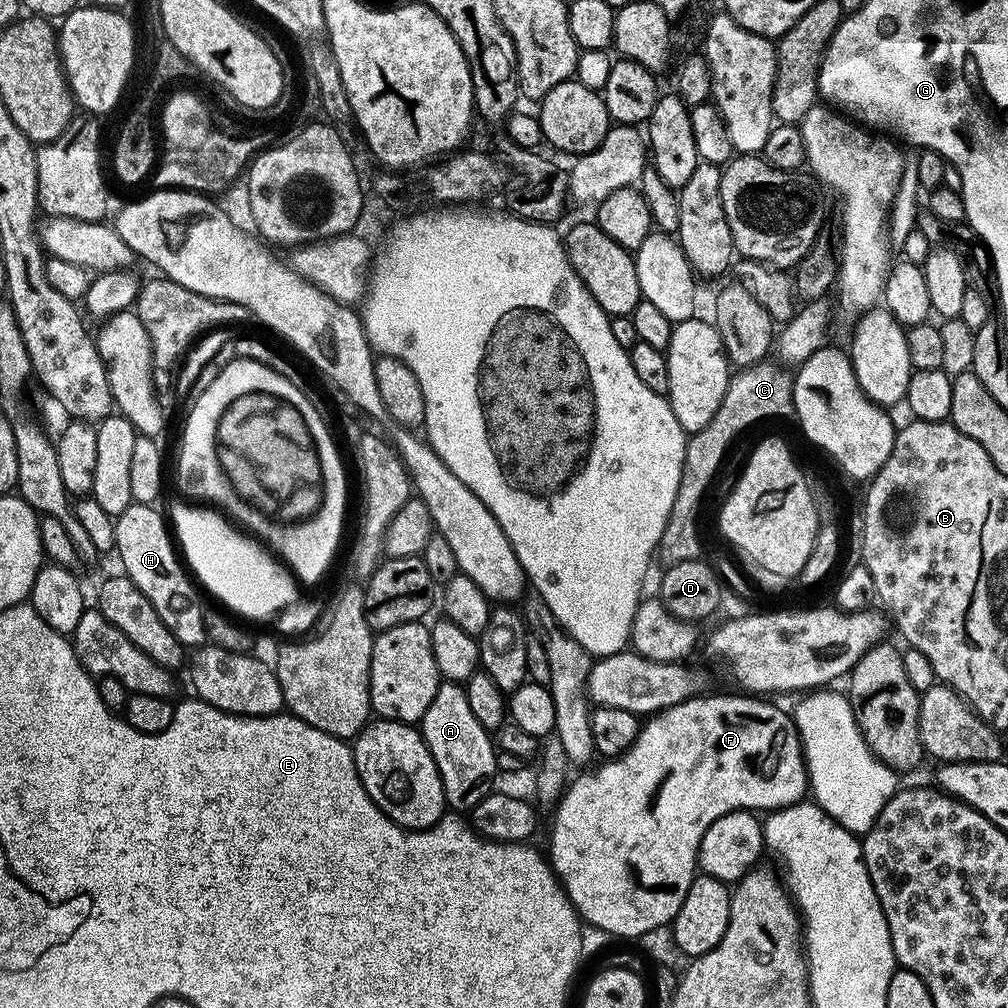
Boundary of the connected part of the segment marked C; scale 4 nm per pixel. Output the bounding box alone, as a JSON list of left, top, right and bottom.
[658,362,793,565]

